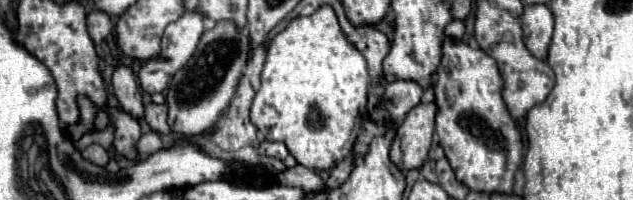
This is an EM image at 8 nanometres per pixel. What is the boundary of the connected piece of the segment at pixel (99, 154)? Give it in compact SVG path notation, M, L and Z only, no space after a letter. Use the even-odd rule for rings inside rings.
M91 144L91 146L87 146L87 148L83 150L83 156L85 156L89 162L97 164L97 166L107 166L107 162L109 162L109 154L107 154L107 150L105 150L103 146L99 146L99 144Z

